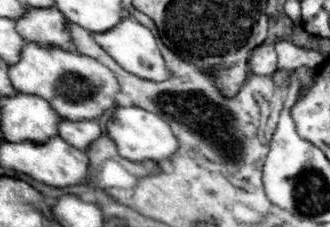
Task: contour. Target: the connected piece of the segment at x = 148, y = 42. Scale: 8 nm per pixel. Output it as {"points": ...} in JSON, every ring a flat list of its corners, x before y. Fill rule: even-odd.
{"points":[[132,16,122,18,122,22,118,26,114,26,112,30,108,30,108,32,94,34,94,40,130,74,136,74,140,78,154,80,154,82,162,82,162,80,168,80,172,76,172,72,166,68,166,62,164,62,164,58,158,50,154,34,146,26,136,22]]}

